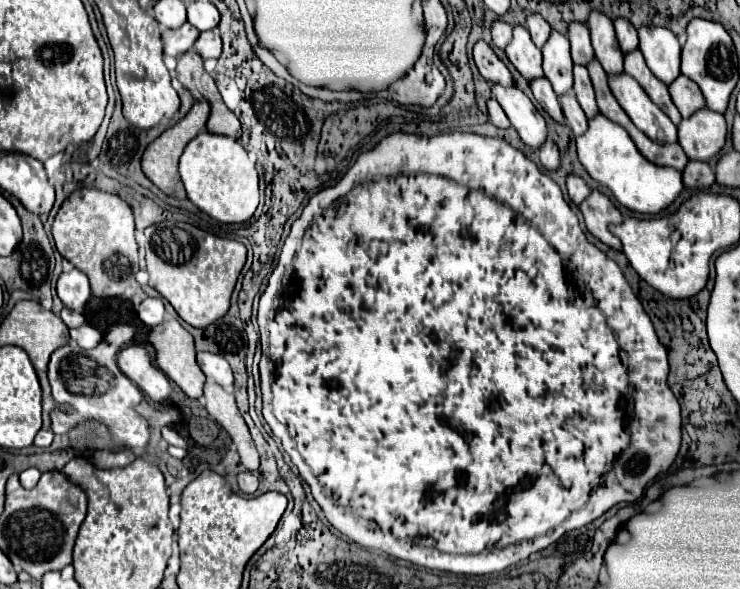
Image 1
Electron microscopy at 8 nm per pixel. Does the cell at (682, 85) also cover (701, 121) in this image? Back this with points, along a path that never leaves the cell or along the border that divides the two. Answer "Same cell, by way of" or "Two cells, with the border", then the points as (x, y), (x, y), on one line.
Two cells, with the border (683, 119), (689, 119), (690, 116), (693, 116), (697, 111), (700, 111), (700, 108), (705, 107)

